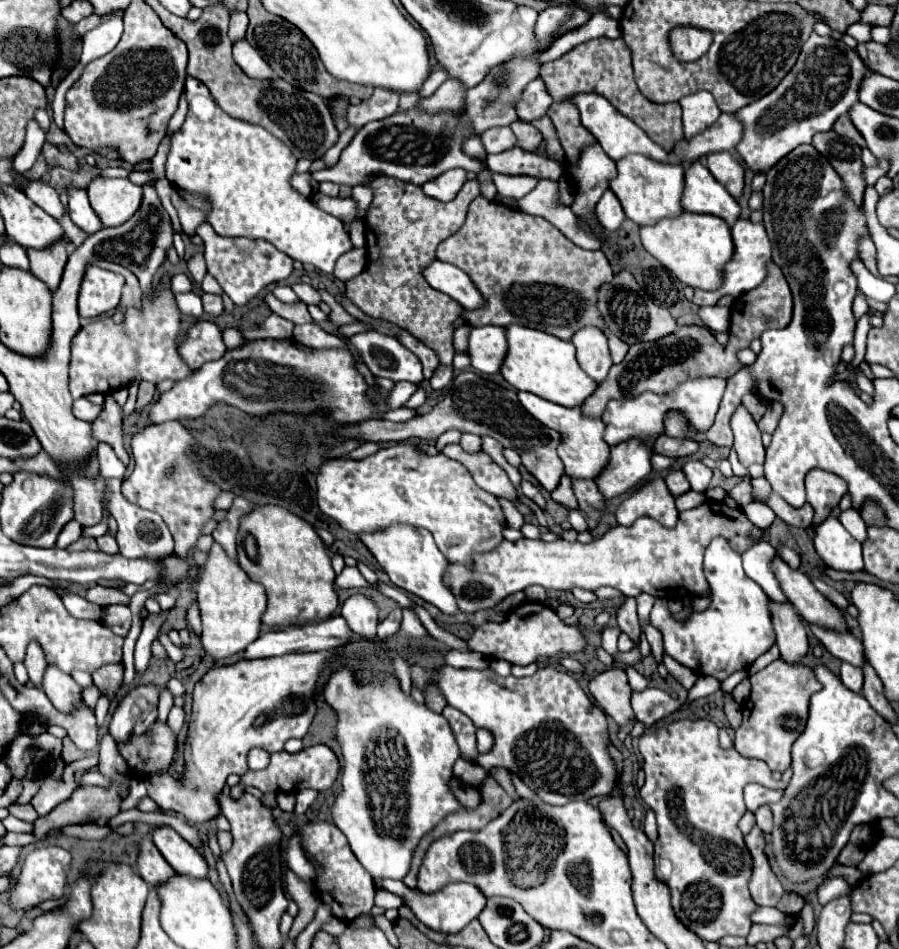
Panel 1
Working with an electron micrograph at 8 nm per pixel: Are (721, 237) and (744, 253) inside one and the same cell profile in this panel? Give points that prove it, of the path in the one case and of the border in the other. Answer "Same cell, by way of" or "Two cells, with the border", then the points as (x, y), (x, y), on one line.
Two cells, with the border (694, 289), (715, 291), (722, 286), (725, 266), (731, 261), (735, 253), (735, 245), (733, 244), (730, 227)

